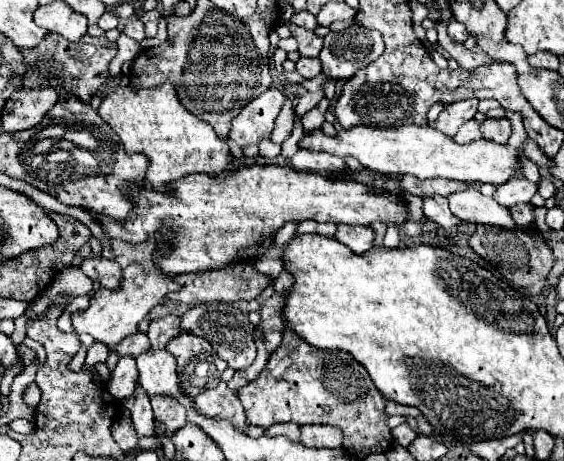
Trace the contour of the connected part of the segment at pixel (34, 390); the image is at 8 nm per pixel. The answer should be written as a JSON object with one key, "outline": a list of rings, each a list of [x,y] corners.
{"outline":[[[31,383],[31,385],[27,387],[27,391],[23,393],[23,397],[25,397],[25,403],[27,403],[31,409],[35,409],[35,407],[37,407],[37,403],[39,403],[41,391],[39,391],[39,387],[37,387],[35,383]]]}

